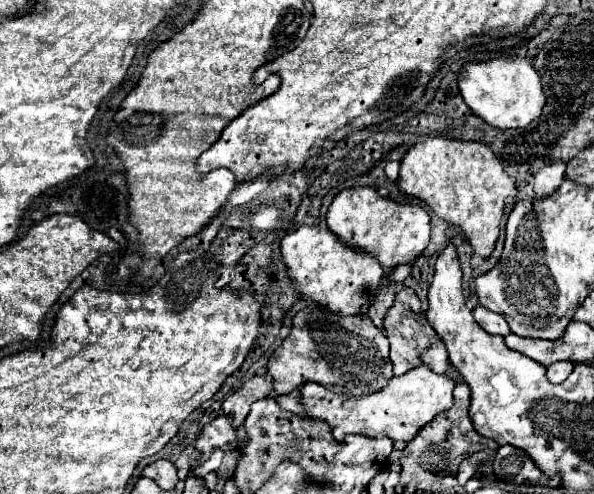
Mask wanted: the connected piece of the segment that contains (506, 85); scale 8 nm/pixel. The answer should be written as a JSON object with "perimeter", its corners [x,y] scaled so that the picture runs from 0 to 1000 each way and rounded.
{"perimeter":[[[835,115],[822,123],[791,123],[771,148],[774,192],[798,233],[838,261],[886,257],[912,229],[919,196],[912,188],[909,156],[889,115]]]}

